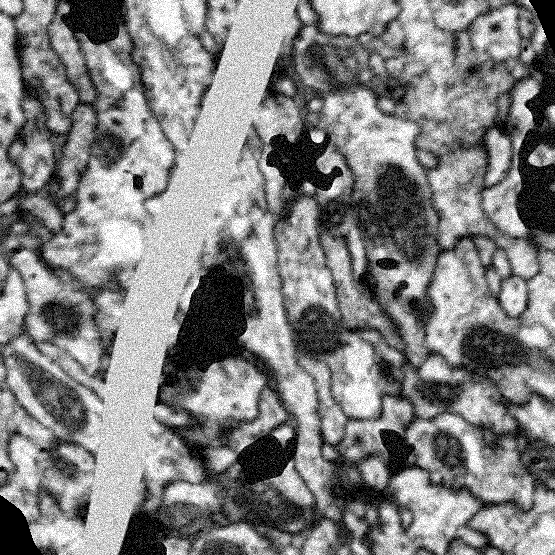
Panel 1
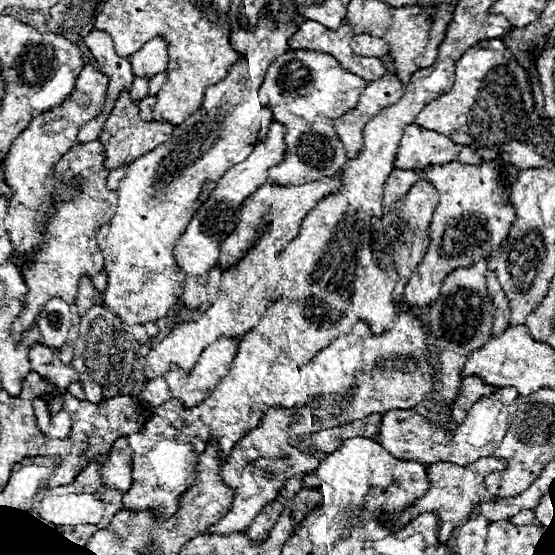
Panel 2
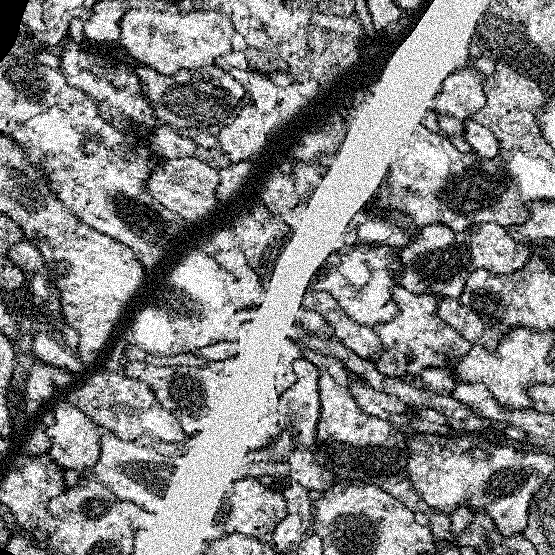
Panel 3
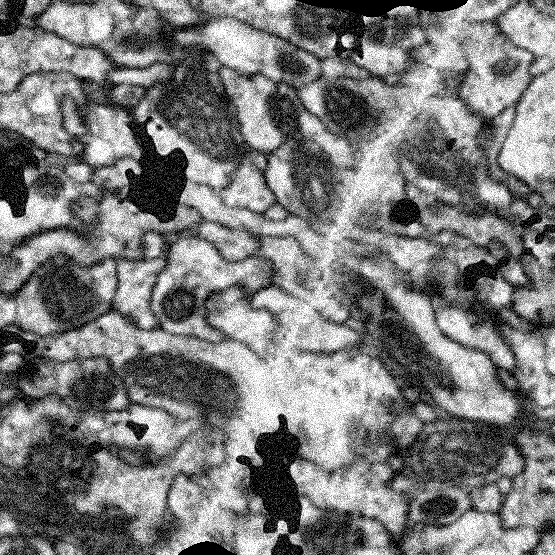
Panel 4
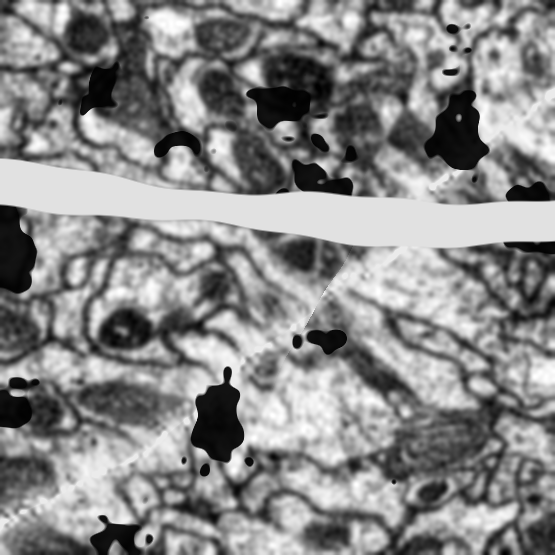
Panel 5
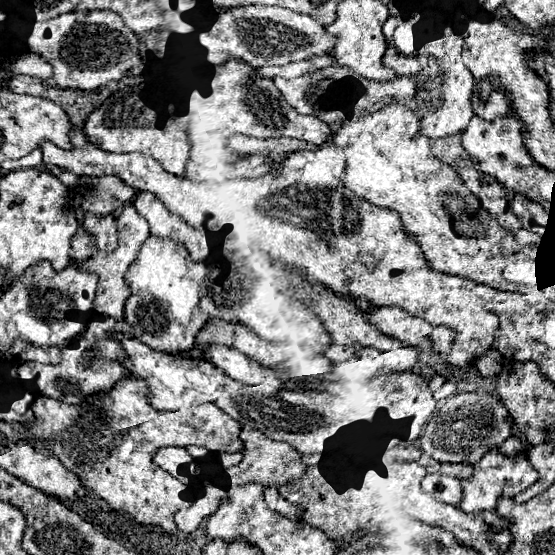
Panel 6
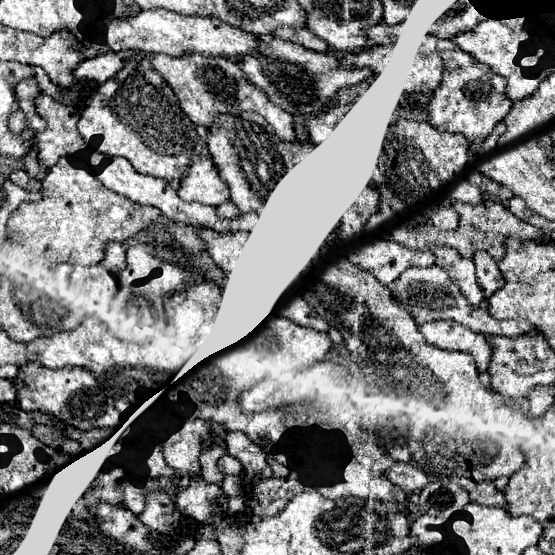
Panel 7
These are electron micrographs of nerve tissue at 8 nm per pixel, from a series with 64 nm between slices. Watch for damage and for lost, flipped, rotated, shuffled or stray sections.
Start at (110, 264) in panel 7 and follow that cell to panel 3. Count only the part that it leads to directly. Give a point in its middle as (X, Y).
(440, 379)

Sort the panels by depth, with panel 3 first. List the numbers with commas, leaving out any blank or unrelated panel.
3, 1, 6, 2, 5, 4, 7

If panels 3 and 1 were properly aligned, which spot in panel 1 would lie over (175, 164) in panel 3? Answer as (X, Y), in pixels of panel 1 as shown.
(281, 106)

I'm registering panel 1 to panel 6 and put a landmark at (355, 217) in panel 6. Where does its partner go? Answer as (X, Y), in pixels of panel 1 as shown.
(219, 240)

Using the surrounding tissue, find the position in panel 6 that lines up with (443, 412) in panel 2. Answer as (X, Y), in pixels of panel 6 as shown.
(418, 78)

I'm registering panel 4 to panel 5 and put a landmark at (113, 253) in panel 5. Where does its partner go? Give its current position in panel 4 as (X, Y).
(176, 232)

